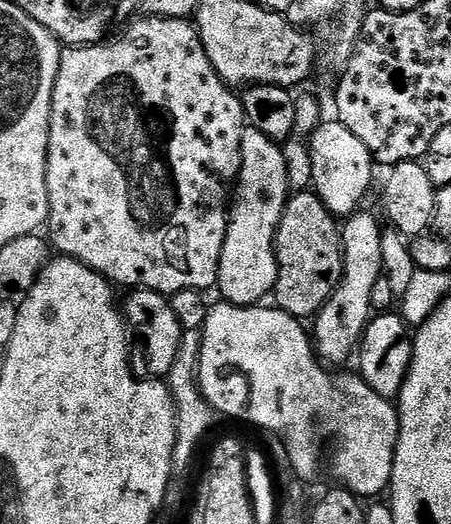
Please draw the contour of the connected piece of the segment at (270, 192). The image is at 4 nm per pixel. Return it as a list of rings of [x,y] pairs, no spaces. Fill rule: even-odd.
[[[244,129],[241,168],[227,211],[225,244],[221,248],[219,281],[222,301],[232,306],[257,306],[274,291],[279,265],[275,259],[275,234],[287,206],[289,189],[283,146],[261,131]]]

